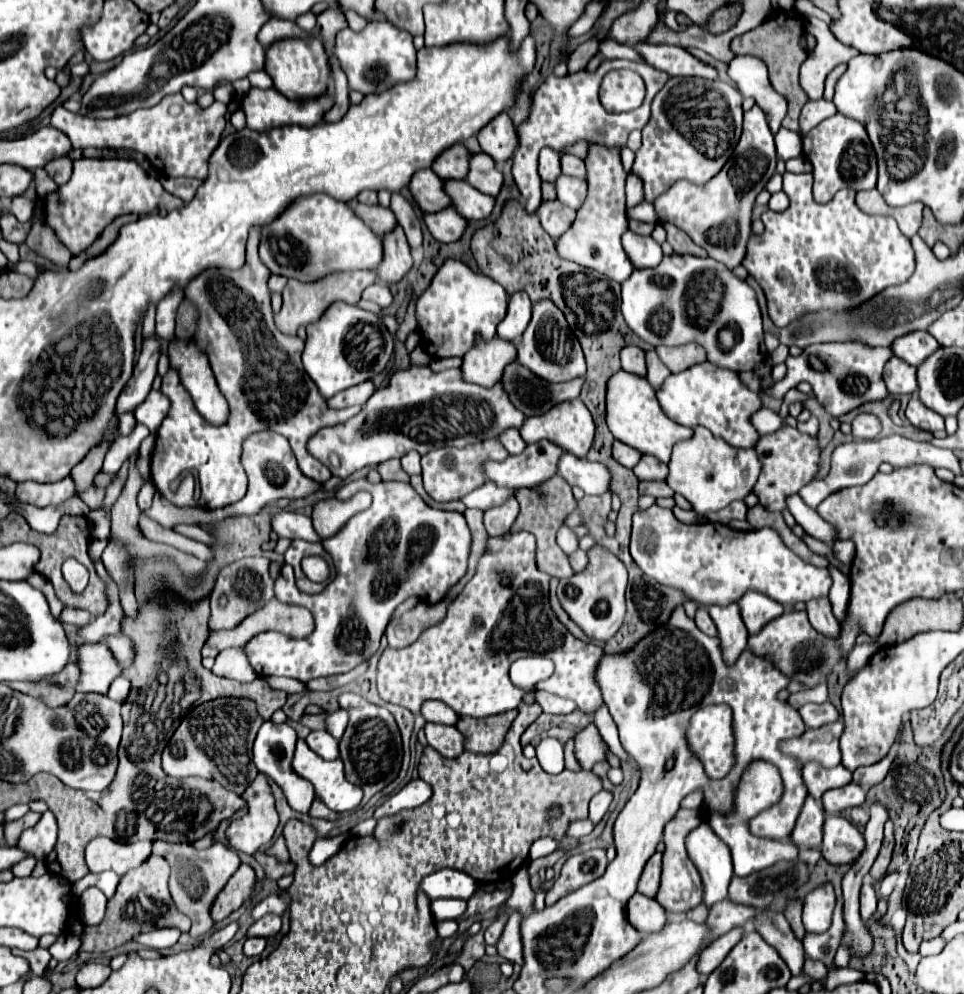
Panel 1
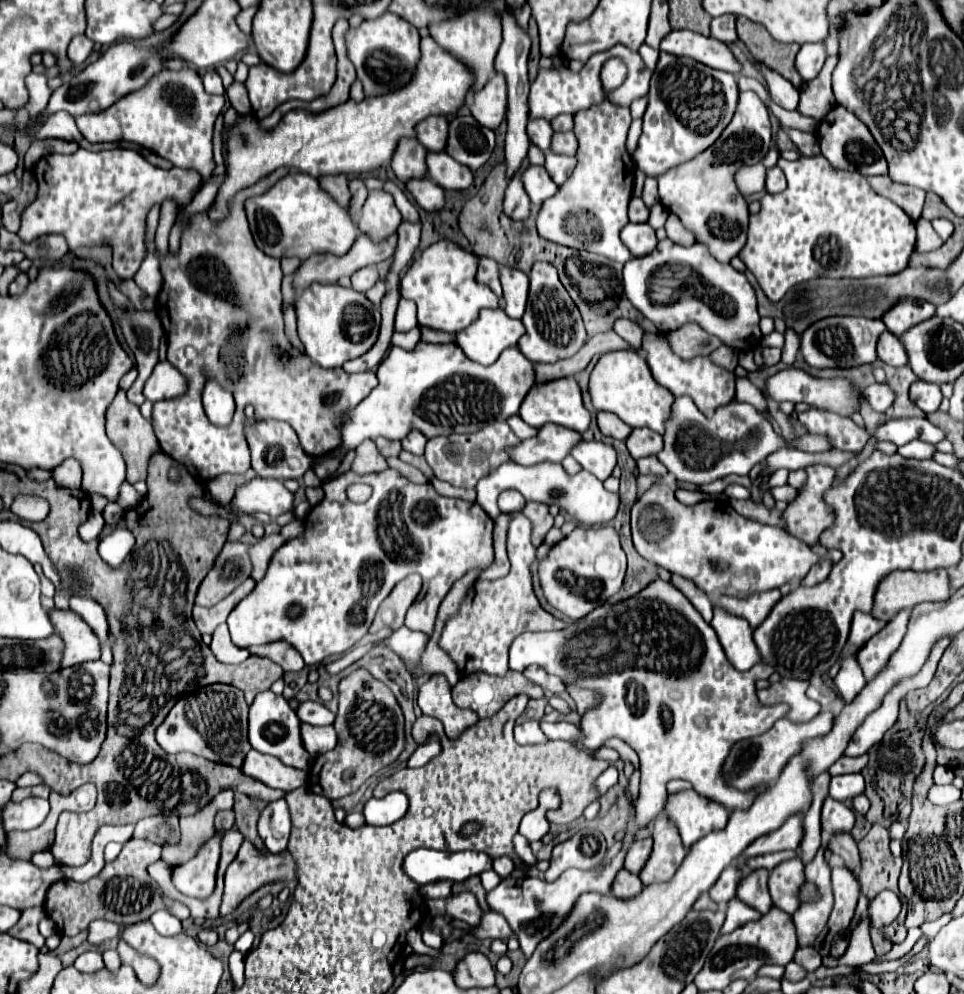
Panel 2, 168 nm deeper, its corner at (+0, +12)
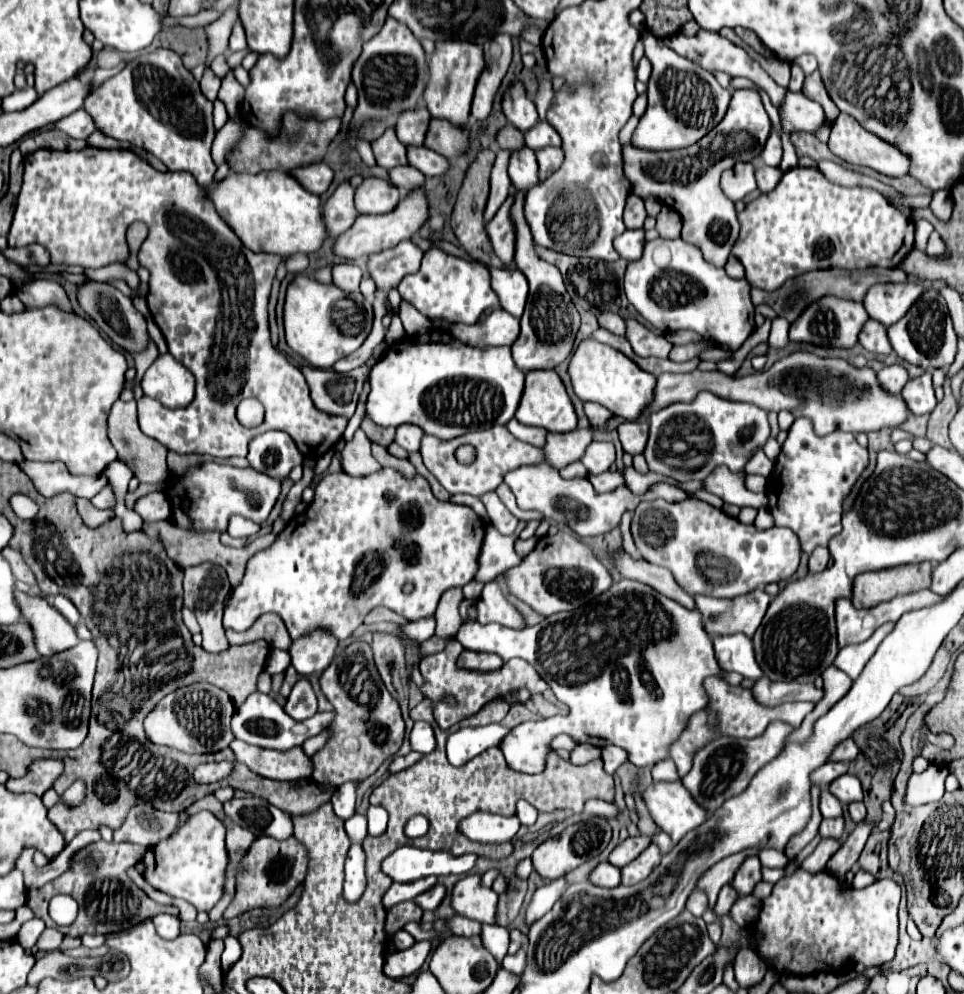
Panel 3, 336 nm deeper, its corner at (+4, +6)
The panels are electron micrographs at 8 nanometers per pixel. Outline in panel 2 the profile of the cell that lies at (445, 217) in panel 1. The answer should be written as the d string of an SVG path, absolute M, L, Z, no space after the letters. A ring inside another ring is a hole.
M420 179L420 181L410 181L406 183L408 191L414 195L416 203L424 209L424 211L440 211L444 209L444 189L440 185L436 185L430 179Z

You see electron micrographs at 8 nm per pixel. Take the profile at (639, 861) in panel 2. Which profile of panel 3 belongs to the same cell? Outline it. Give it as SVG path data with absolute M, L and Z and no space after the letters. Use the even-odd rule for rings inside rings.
M638 835L638 837L628 837L624 841L620 841L612 853L608 855L608 861L616 867L624 867L628 865L632 859L636 859L646 847L650 845L650 837L646 835Z

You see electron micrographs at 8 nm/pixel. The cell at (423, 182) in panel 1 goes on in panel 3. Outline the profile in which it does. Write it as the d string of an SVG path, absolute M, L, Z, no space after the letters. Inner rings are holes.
M386 129L378 139L374 139L372 145L372 151L374 151L374 157L376 157L376 163L384 169L392 169L396 165L408 165L408 159L406 159L406 147L398 141L394 129Z

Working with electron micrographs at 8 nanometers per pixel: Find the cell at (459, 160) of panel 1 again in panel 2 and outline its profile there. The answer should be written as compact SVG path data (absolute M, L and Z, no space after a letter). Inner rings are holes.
M428 117L418 123L416 129L418 141L434 153L440 153L446 149L446 137L448 137L448 119L446 117Z

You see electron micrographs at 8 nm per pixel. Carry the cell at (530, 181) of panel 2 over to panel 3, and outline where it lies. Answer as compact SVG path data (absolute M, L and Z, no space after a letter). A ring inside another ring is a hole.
M522 147L522 151L512 151L508 175L516 189L528 191L532 185L536 185L538 183L538 165L536 165L534 151L528 147Z

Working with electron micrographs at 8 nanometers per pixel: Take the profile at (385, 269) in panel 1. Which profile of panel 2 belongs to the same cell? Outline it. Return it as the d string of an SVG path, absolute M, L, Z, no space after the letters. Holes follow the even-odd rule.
M370 191L368 199L360 211L358 227L372 241L384 241L398 233L402 215L394 205L394 199L386 191Z

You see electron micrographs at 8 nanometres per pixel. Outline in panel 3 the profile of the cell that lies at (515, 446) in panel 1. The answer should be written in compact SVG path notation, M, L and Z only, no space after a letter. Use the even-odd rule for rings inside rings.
M512 419L512 421L508 423L508 429L510 429L510 433L516 435L520 441L526 441L526 443L530 443L530 445L534 445L534 447L542 447L542 445L546 443L548 431L542 429L542 427L528 427L528 425L522 425L522 423L518 423L516 419Z

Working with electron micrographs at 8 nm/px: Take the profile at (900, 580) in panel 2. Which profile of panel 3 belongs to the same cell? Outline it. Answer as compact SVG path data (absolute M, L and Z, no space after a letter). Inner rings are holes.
M910 563L906 567L888 567L886 571L866 571L854 579L854 607L874 607L896 595L916 593L930 587L930 563Z

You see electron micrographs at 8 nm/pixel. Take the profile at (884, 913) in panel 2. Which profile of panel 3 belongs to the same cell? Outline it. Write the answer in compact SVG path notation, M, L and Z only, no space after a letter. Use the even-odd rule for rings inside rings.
M796 869L790 877L780 879L772 895L762 901L758 919L752 931L760 941L756 951L772 965L776 971L788 971L792 975L810 975L812 971L840 971L848 967L874 967L884 965L894 959L898 945L898 903L900 887L894 879L878 879L864 889L842 887L840 881L828 871L816 875Z

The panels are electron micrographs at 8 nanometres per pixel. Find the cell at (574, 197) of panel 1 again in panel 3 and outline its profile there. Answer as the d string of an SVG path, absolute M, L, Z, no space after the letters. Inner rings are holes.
M544 147L542 151L536 151L536 157L538 157L538 177L540 177L540 181L550 177L562 165L562 159L564 159L560 147Z

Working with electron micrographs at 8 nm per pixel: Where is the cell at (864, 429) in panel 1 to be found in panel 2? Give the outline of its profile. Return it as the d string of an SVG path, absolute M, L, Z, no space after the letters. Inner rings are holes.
M874 383L870 387L866 387L864 391L864 399L866 403L876 411L876 413L884 413L892 401L894 401L894 393L888 385L880 385L880 383Z

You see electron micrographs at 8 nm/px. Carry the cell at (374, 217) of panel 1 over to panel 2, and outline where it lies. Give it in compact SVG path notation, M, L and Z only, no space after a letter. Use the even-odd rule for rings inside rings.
M334 175L334 177L322 177L320 185L322 189L334 197L334 201L338 201L338 205L342 205L344 209L350 207L350 187L348 187L348 177L346 175Z

